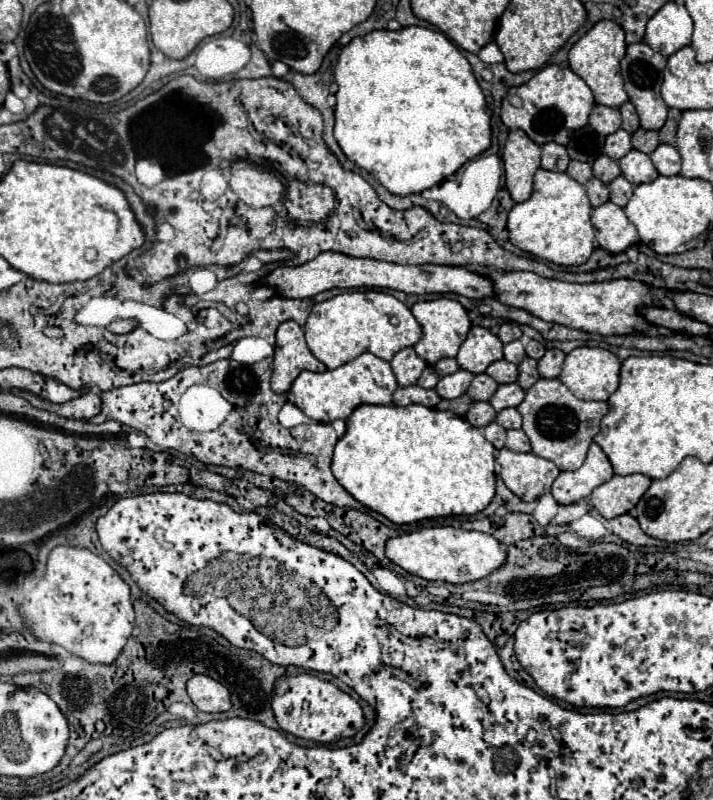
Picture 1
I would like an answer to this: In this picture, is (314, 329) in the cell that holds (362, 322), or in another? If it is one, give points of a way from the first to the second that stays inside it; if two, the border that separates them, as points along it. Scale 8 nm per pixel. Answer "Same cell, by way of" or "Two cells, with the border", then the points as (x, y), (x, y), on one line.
Same cell, by way of (365, 318), (351, 319)

